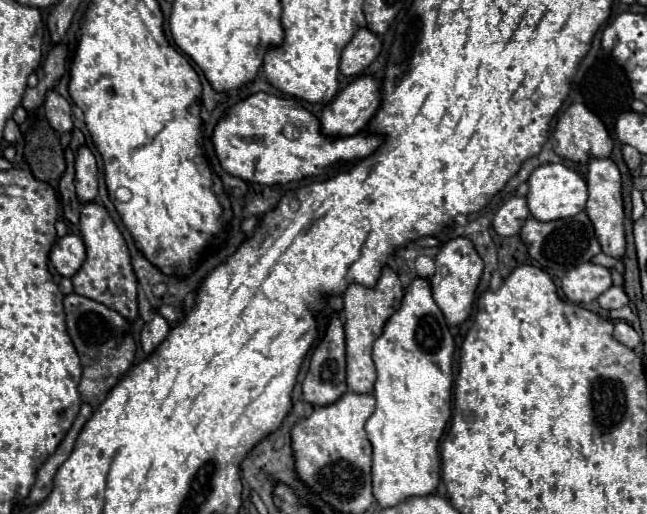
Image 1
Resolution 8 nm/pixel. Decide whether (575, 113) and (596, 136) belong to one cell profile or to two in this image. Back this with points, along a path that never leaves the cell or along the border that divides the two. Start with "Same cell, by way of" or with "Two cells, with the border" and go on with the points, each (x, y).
Same cell, by way of (584, 127), (598, 134)

